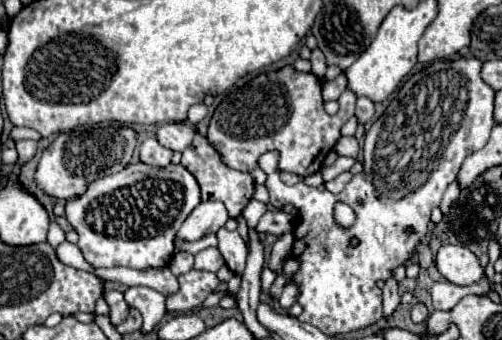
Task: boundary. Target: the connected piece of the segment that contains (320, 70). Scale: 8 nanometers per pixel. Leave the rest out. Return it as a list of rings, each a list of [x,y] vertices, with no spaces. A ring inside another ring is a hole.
[[[315,48],[315,50],[311,52],[311,72],[313,72],[317,78],[323,78],[323,76],[325,76],[325,68],[327,68],[325,56],[323,56],[323,52],[321,52],[319,48]]]

